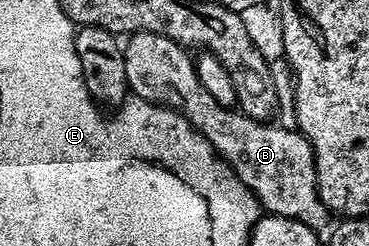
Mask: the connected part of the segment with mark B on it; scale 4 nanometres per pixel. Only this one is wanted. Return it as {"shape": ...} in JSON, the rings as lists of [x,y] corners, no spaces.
{"shape":[[[134,32],[127,40],[123,45],[126,82],[139,99],[162,104],[186,117],[208,139],[212,149],[232,167],[233,174],[255,194],[265,213],[290,217],[311,228],[323,229],[322,226],[330,219],[330,213],[320,202],[316,192],[316,161],[313,158],[313,148],[306,137],[297,129],[275,128],[275,123],[255,120],[236,108],[218,106],[218,102],[214,102],[213,96],[207,92],[206,86],[202,86],[193,57],[184,45],[176,44],[170,38],[153,32]]]}

